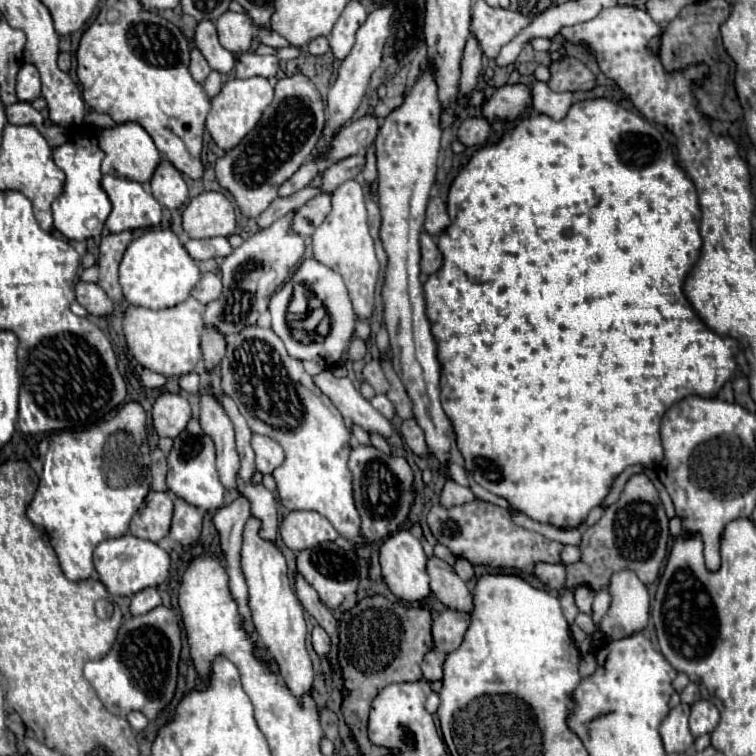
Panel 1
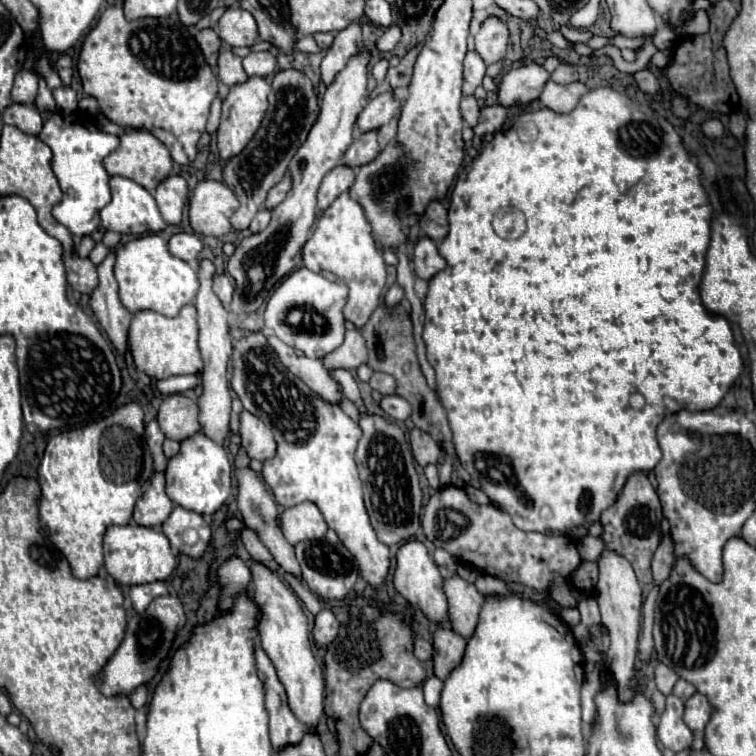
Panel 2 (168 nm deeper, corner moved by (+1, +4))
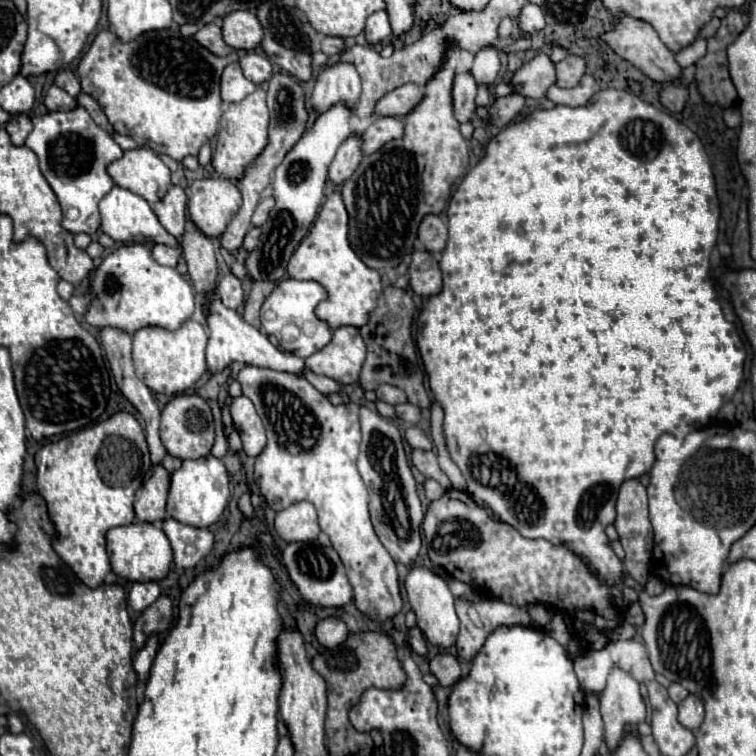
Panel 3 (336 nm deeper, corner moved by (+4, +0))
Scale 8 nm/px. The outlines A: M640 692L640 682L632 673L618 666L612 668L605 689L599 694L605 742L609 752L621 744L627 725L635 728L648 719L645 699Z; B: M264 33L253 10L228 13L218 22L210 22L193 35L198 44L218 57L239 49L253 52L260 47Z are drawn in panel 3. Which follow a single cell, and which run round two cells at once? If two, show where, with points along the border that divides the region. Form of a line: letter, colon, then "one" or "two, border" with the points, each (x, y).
A: one
B: two, border (219, 22), (222, 39), (235, 50)

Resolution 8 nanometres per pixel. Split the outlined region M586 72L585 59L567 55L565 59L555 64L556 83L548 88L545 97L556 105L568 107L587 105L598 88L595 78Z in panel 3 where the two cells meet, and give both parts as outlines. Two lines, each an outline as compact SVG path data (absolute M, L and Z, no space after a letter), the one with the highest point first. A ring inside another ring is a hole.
M567 55L558 64L555 64L556 85L562 88L571 88L579 85L581 77L587 72L587 62L582 57Z
M585 73L581 77L579 85L575 85L574 87L562 88L556 84L551 85L545 97L556 105L581 107L588 104L588 101L590 101L590 98L594 96L594 92L597 92L597 90L595 78L591 74Z

